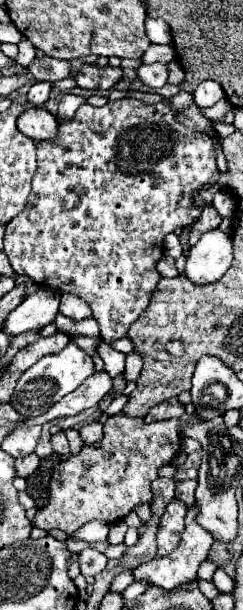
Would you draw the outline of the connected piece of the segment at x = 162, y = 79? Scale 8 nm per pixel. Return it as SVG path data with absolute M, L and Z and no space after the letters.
M152 63L152 65L142 65L138 69L138 77L142 83L146 83L152 89L164 87L168 83L168 63Z

